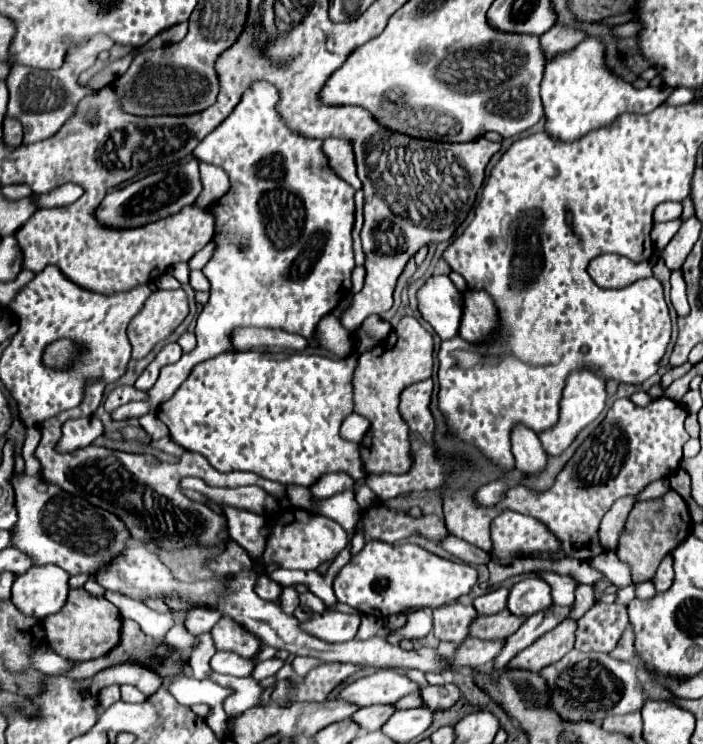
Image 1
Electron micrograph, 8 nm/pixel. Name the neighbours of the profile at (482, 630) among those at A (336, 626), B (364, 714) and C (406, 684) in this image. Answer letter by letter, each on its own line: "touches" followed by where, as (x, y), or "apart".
A: apart
B: apart
C: apart

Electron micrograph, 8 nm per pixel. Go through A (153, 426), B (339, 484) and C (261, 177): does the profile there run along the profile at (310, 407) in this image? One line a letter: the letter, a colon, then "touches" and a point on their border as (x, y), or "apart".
A: touches (166, 426)
B: touches (334, 472)
C: touches (187, 376)

